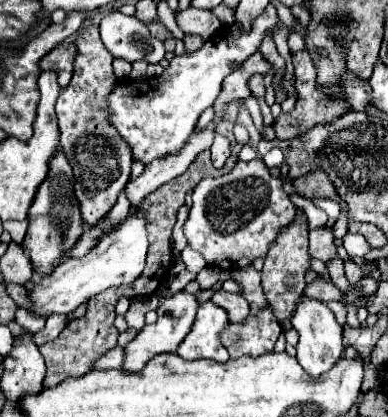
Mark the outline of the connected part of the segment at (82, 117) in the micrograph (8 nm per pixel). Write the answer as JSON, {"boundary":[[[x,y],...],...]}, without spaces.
{"boundary":[[[98,25],[82,27],[76,35],[76,59],[74,59],[74,75],[66,89],[62,89],[56,101],[56,115],[60,125],[60,145],[66,153],[66,159],[76,177],[76,197],[80,201],[82,217],[88,225],[106,217],[106,213],[114,207],[118,193],[130,179],[130,145],[118,137],[118,131],[110,125],[110,113],[106,111],[108,95],[118,83],[112,73],[110,51],[102,45],[98,37]]]}

